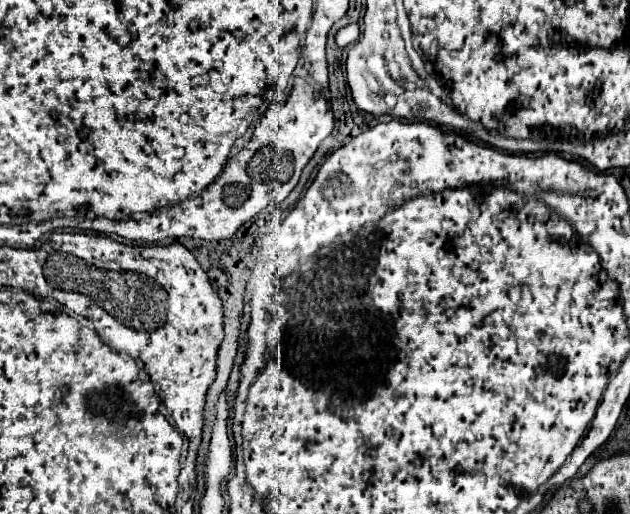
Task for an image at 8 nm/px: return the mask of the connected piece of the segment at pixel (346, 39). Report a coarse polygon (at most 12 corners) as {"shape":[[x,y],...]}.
{"shape":[[358,24],[338,30],[336,44],[340,48],[354,44],[360,36]]}

